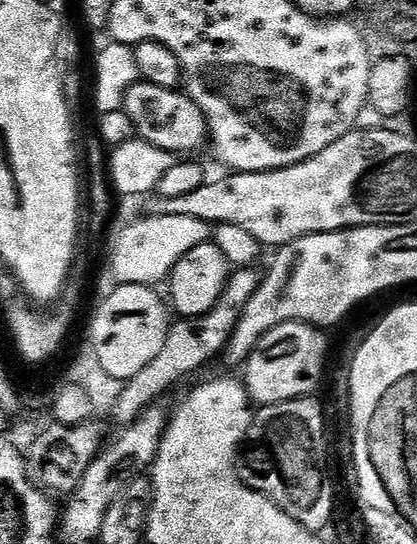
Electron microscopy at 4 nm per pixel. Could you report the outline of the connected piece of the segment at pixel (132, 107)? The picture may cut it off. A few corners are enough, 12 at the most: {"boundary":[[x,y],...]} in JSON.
{"boundary":[[132,84],[125,111],[172,154],[208,143],[205,114],[182,91]]}

